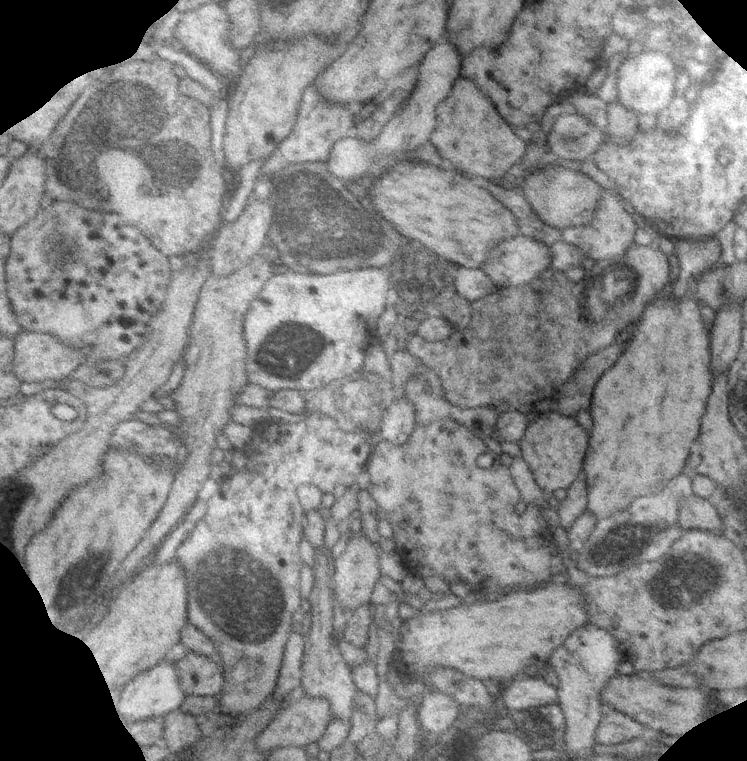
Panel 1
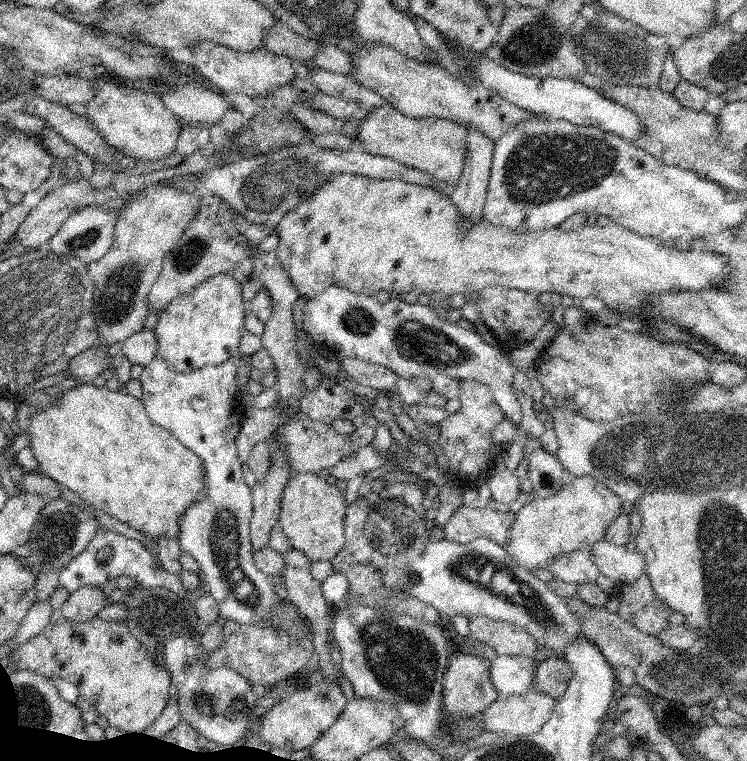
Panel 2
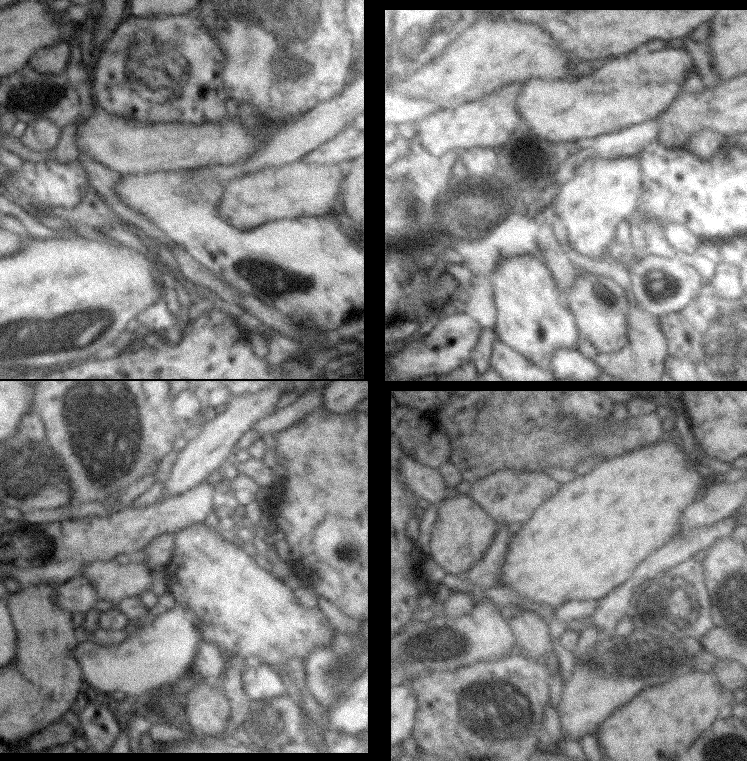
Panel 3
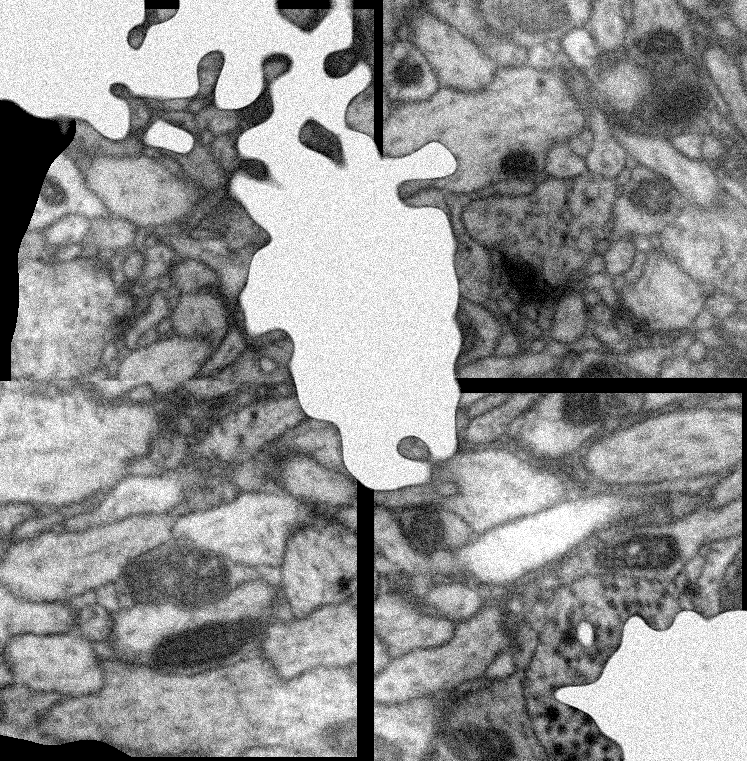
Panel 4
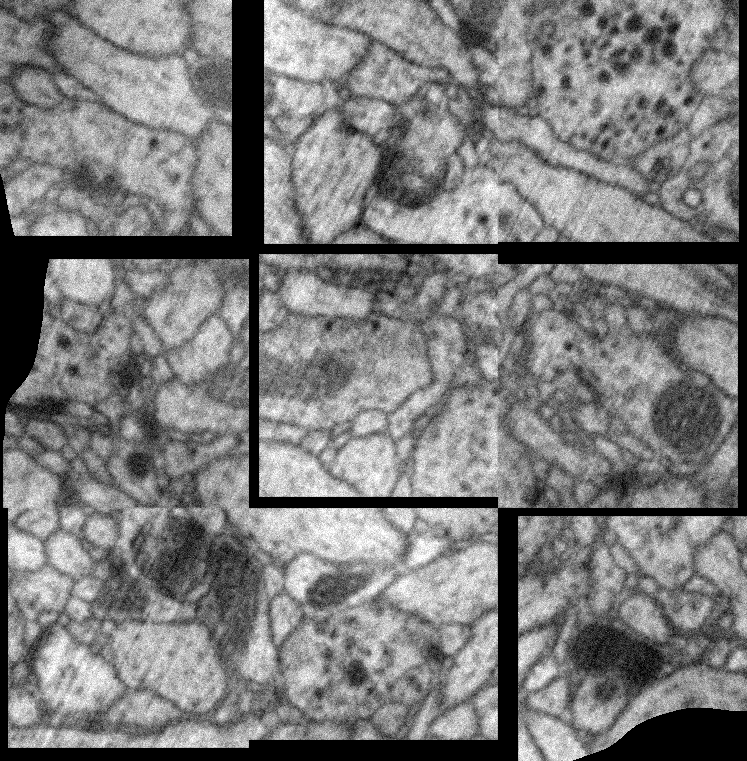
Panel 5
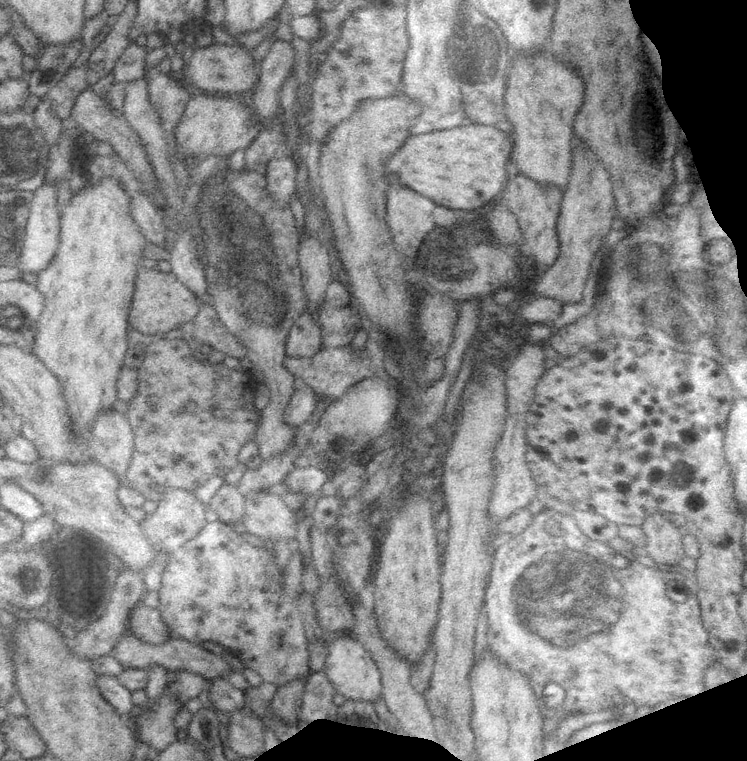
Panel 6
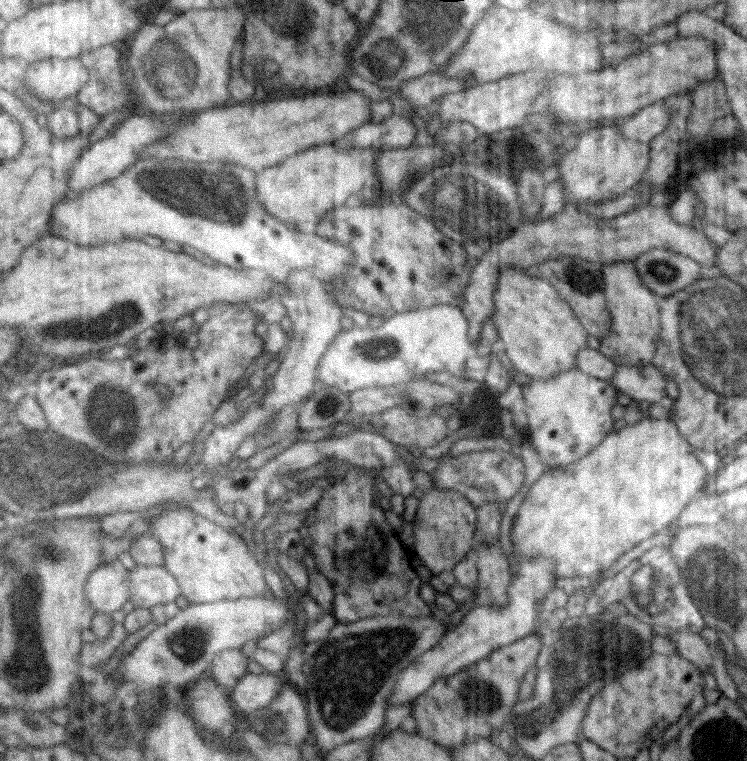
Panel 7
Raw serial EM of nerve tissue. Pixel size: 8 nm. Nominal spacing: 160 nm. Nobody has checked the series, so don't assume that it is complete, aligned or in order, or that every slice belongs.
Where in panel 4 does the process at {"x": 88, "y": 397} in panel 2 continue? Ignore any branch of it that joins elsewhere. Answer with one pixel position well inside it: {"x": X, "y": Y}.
{"x": 457, "y": 140}

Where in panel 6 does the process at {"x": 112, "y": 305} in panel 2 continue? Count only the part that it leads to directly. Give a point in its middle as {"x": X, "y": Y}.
{"x": 223, "y": 127}

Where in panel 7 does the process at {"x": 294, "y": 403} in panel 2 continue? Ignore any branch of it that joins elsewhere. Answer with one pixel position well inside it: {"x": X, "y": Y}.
{"x": 572, "y": 235}

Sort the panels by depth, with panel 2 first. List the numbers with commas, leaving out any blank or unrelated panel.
2, 7, 3, 1, 5, 6, 4

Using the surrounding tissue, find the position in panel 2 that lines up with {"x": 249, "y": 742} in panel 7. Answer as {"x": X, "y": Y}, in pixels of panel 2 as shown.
{"x": 503, "y": 722}

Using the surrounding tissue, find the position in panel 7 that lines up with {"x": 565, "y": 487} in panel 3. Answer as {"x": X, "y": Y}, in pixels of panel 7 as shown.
{"x": 548, "y": 477}

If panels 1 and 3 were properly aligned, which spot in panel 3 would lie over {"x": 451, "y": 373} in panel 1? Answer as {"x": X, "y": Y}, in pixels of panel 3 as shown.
{"x": 427, "y": 408}

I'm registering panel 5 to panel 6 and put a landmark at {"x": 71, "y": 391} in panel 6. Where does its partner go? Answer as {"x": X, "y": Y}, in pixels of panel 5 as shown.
{"x": 410, "y": 569}

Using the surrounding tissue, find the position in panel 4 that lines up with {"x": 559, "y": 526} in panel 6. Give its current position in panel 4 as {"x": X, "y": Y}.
{"x": 697, "y": 599}

